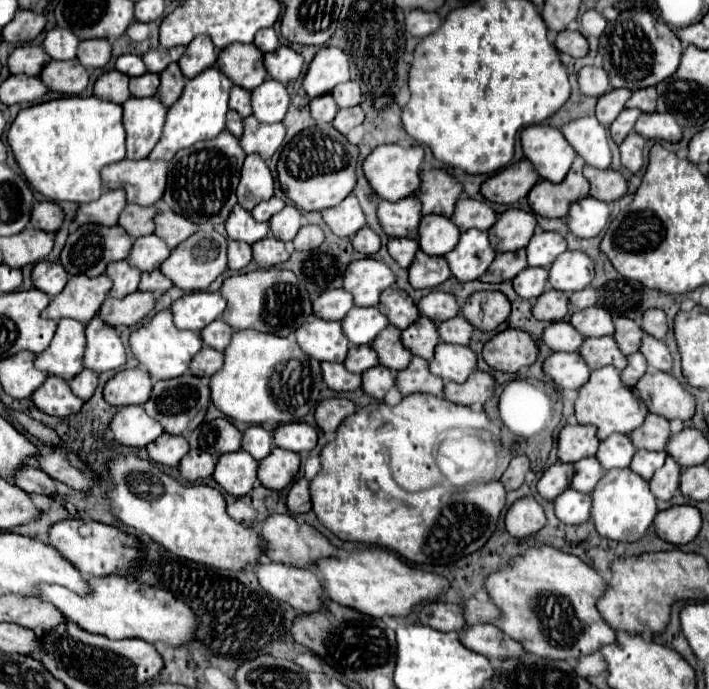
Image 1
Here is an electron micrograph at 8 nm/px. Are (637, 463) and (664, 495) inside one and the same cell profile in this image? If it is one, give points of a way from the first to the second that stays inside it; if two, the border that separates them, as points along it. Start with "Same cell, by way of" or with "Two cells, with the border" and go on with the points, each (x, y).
Two cells, with the border (649, 482), (653, 478), (653, 475), (656, 475), (656, 472), (661, 467), (663, 467), (663, 465), (665, 464), (665, 459), (667, 458), (668, 454)

